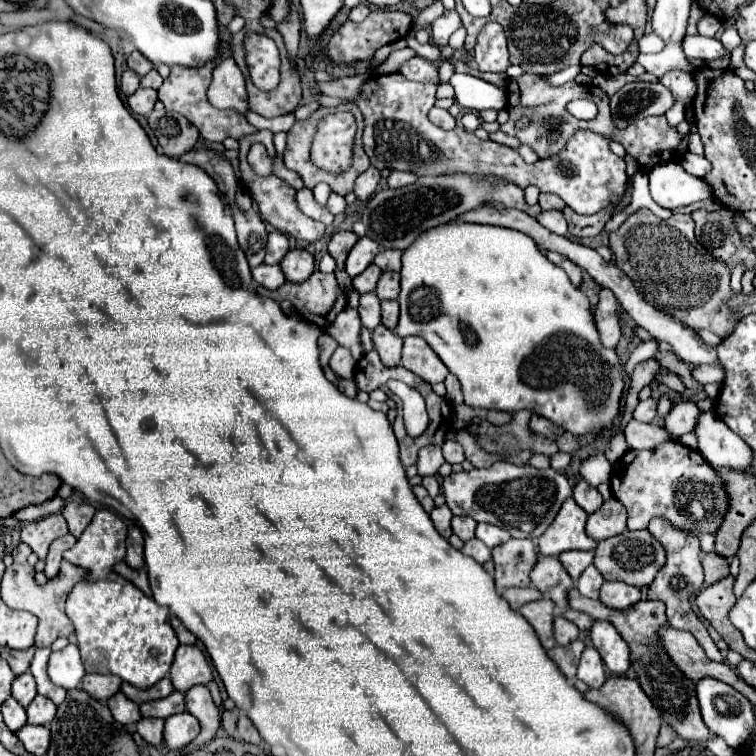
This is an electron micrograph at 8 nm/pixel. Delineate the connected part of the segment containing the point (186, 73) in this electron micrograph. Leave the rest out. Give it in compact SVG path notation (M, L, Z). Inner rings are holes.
M206 63L206 67L200 67L200 69L188 69L188 67L174 65L170 75L164 79L162 87L158 89L158 99L166 105L168 111L178 111L180 115L186 115L186 119L190 119L190 123L194 123L198 127L202 139L206 139L210 143L222 143L226 137L240 139L244 135L256 133L258 129L254 125L250 125L246 121L246 117L238 115L236 111L220 111L208 103L206 89L210 85L212 67L214 67L214 63Z

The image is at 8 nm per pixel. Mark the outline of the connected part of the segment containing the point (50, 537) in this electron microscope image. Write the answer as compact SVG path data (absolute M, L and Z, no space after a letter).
M56 513L56 515L48 515L46 519L40 519L34 523L26 523L22 529L22 541L28 543L40 559L44 559L50 543L66 533L68 533L66 519L60 513Z

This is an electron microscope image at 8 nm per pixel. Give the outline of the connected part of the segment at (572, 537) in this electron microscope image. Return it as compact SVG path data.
M566 499L562 509L558 511L554 523L544 531L538 541L542 555L560 555L570 549L594 551L596 541L584 533L588 515L574 503L574 499Z

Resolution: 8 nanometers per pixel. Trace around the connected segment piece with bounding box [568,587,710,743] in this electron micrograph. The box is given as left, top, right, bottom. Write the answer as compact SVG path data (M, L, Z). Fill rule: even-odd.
M574 587L574 589L568 591L568 607L576 609L576 611L582 611L582 613L588 613L594 619L610 621L618 629L618 633L624 635L624 641L630 645L634 663L640 661L638 665L634 665L638 669L636 673L638 673L640 687L646 691L646 695L650 695L652 703L662 711L664 721L670 723L674 727L674 731L684 739L700 741L700 743L708 741L710 731L702 721L700 707L698 707L698 701L696 701L696 695L694 695L694 683L690 679L686 679L674 667L674 663L670 663L670 659L666 659L666 655L662 655L662 647L658 647L658 639L654 639L654 631L658 631L658 627L668 623L666 613L664 613L666 607L662 603L658 603L658 601L638 601L636 605L632 605L624 611L616 611L616 609L608 609L600 601L594 601L594 599L588 599L588 597L580 595L578 589Z

